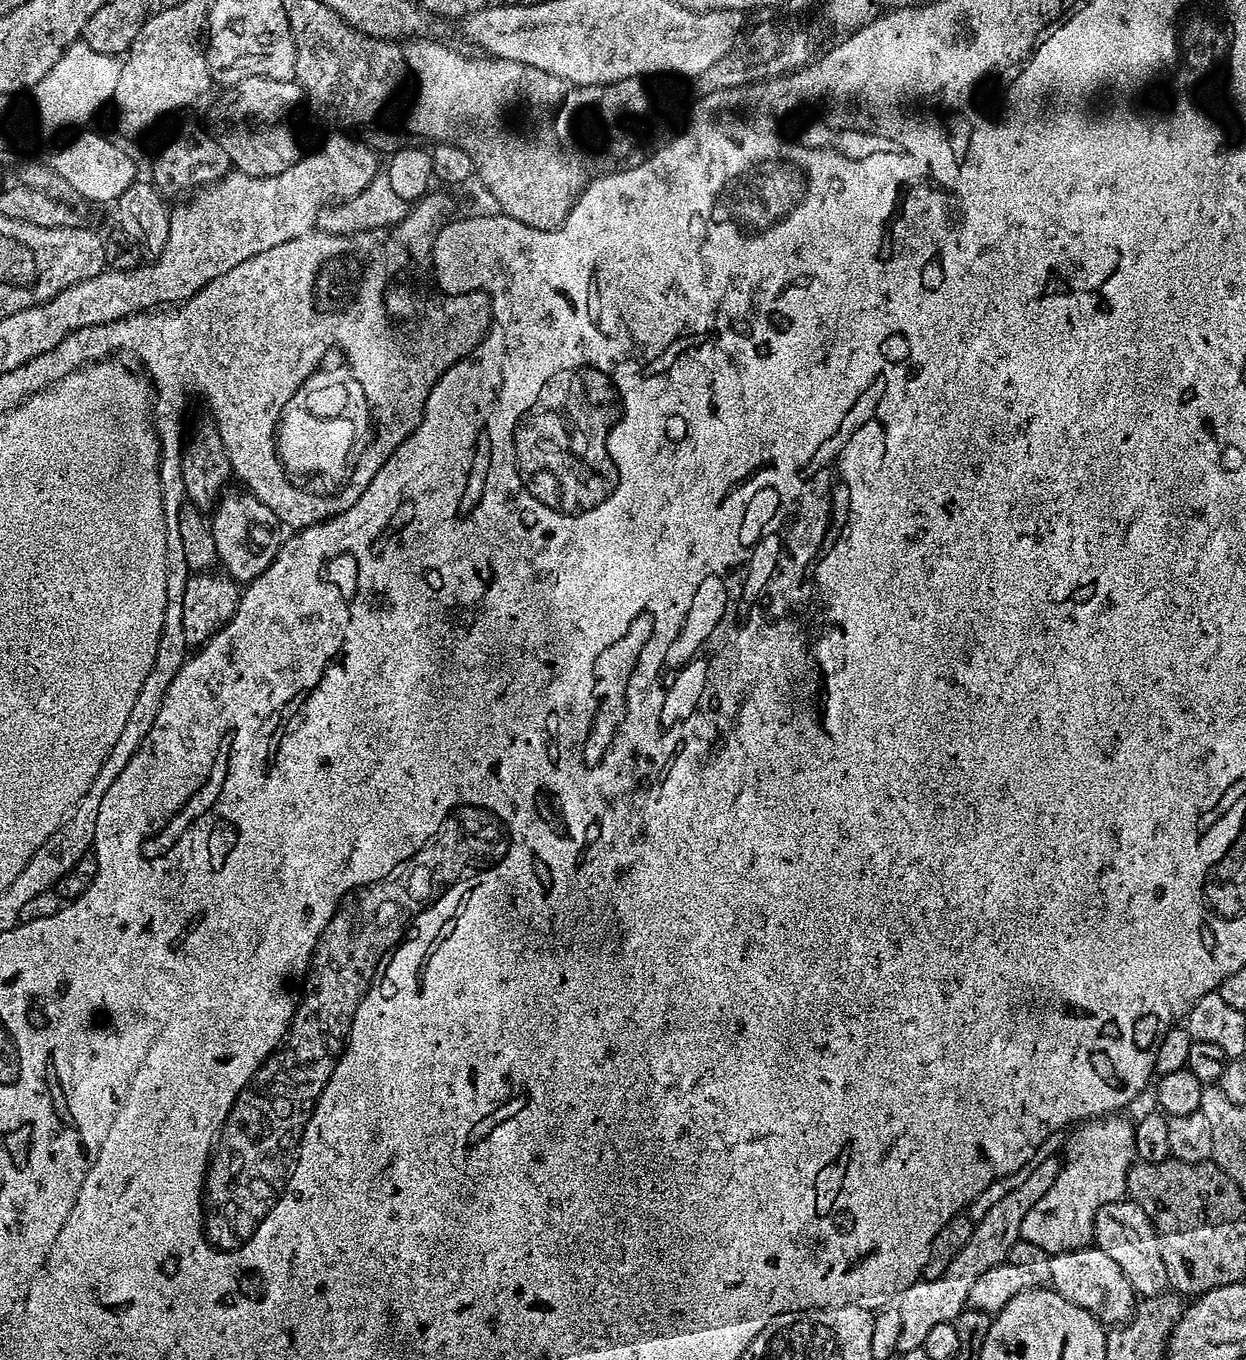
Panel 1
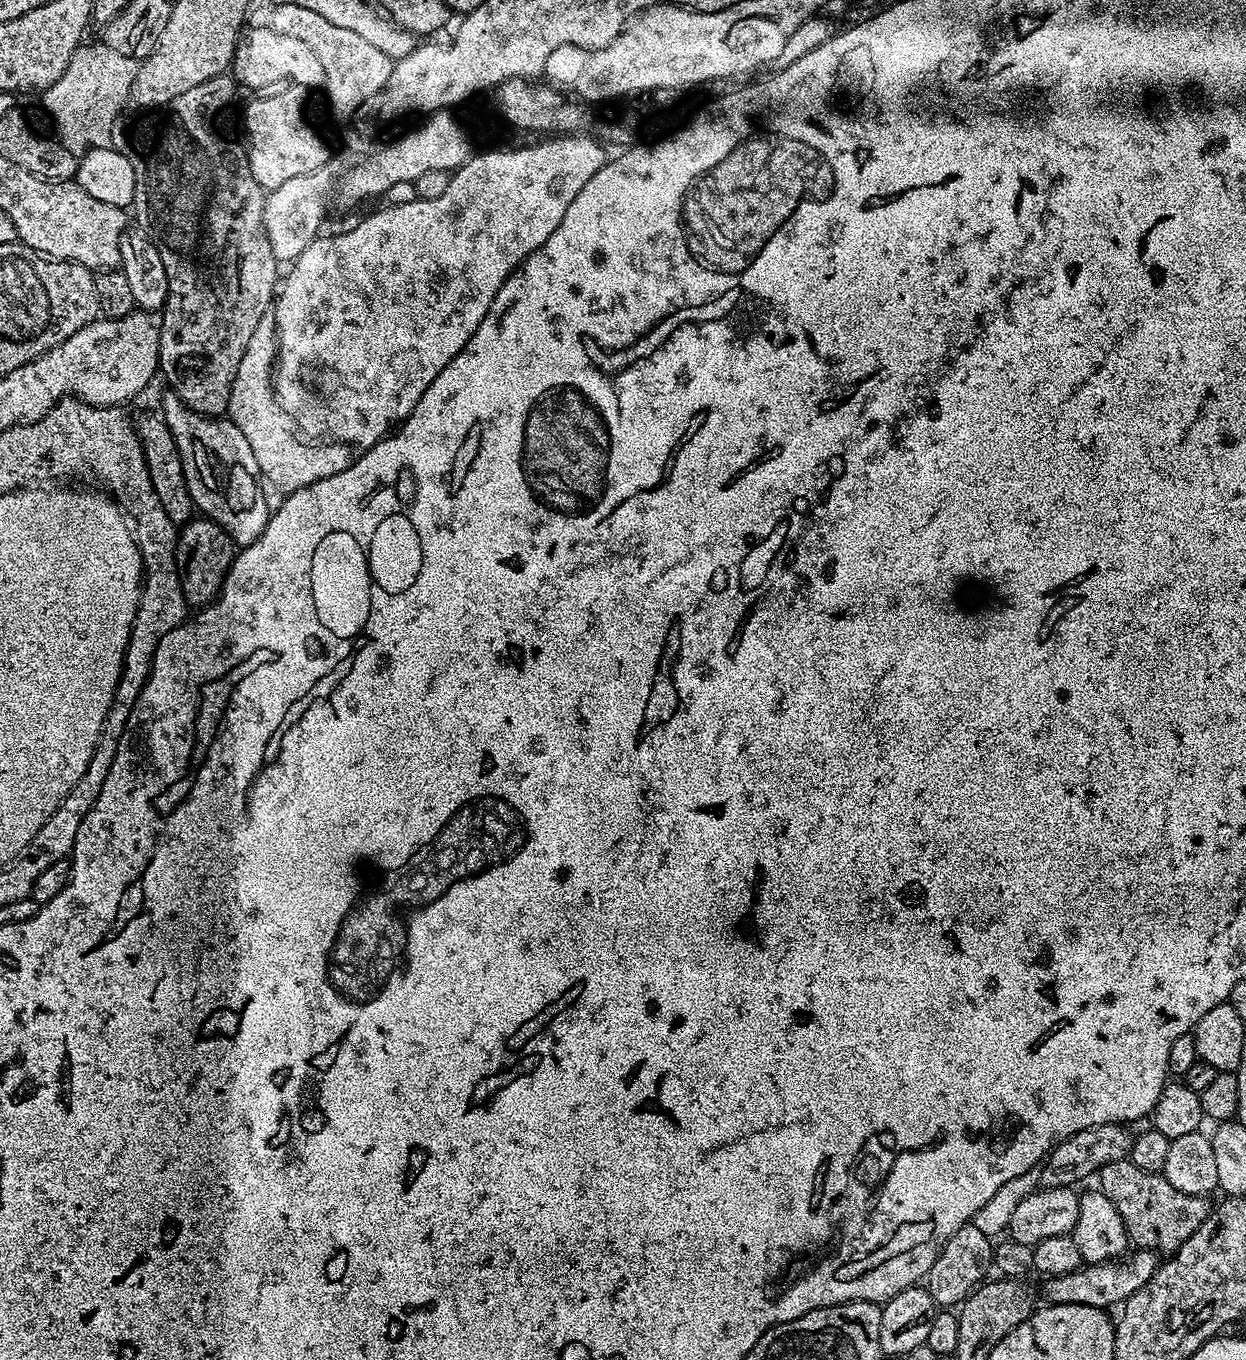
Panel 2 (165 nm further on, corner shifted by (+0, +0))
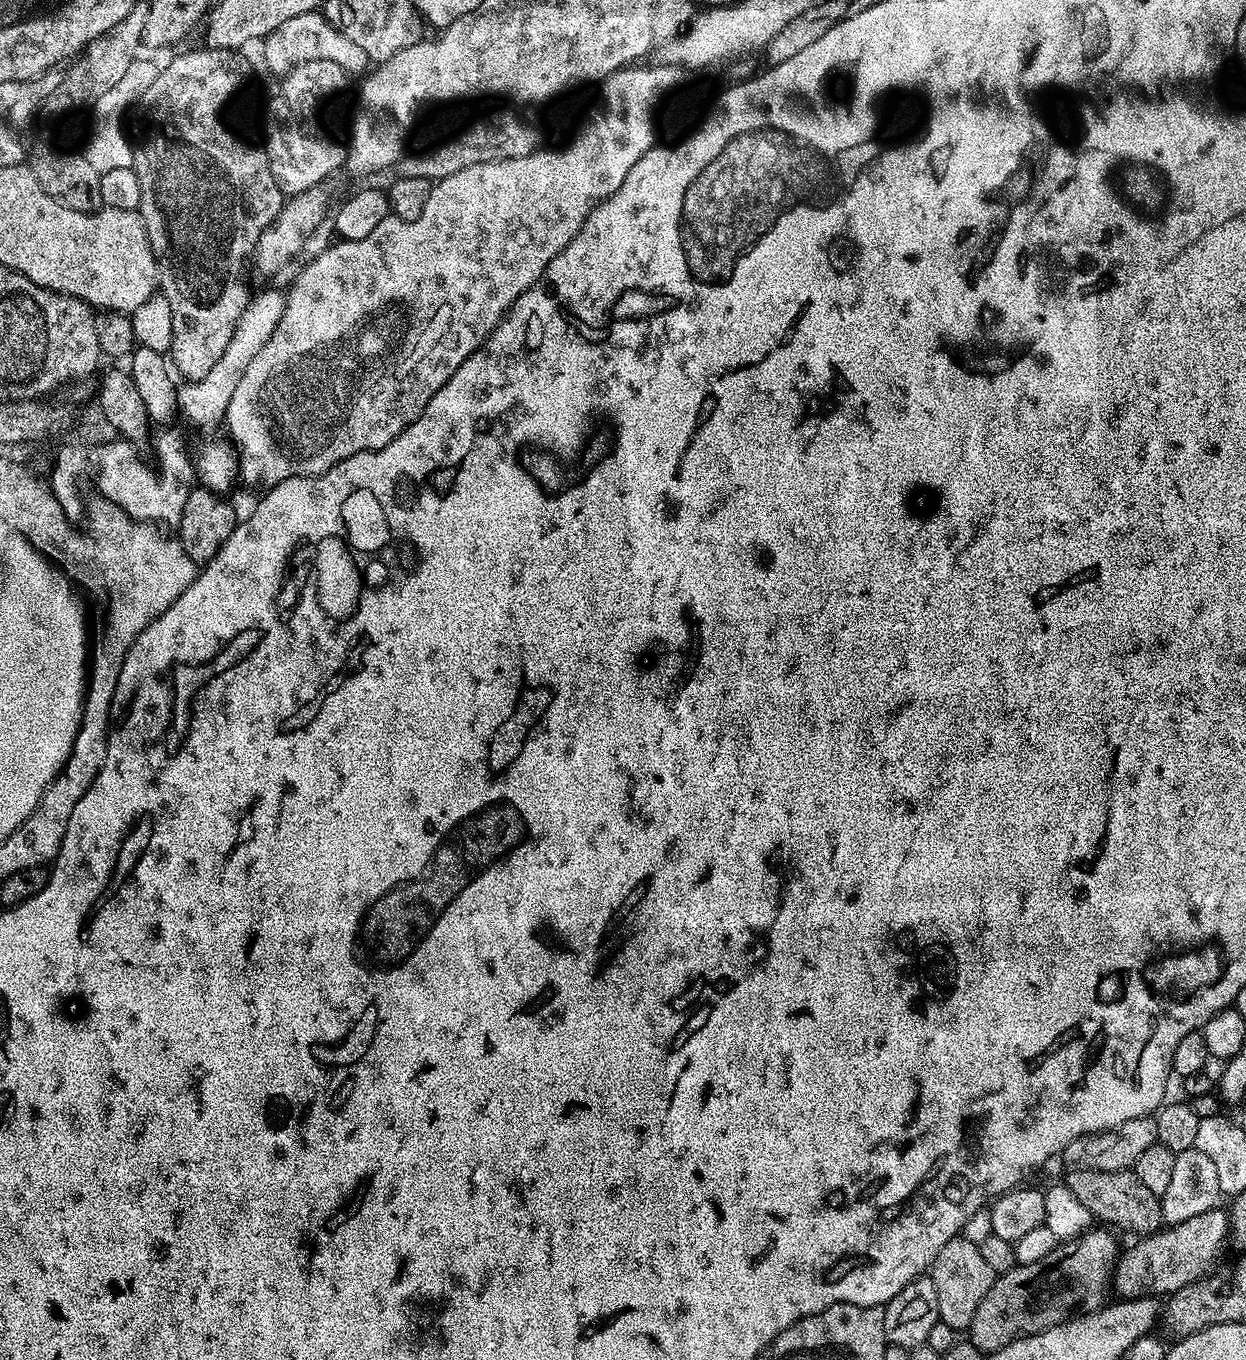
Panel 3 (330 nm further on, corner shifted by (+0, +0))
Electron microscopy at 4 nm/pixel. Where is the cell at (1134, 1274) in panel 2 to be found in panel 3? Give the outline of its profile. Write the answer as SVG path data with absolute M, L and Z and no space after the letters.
M1217 1206L1198 1214L1194 1218L1188 1219L1181 1224L1174 1224L1165 1227L1159 1232L1145 1235L1137 1242L1133 1248L1128 1248L1119 1253L1116 1267L1110 1281L1115 1295L1120 1298L1131 1298L1133 1296L1154 1296L1157 1298L1167 1297L1173 1292L1182 1290L1190 1286L1196 1280L1203 1280L1205 1276L1213 1271L1216 1259L1220 1256L1220 1251L1230 1240L1230 1216L1227 1211L1223 1212L1223 1207Z

